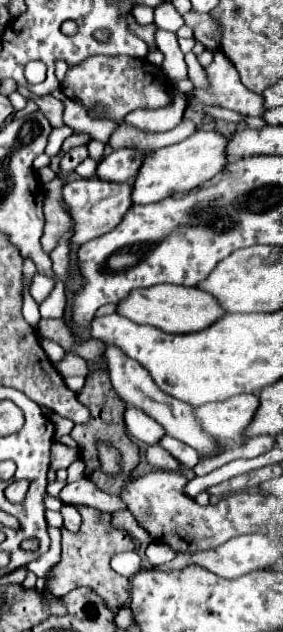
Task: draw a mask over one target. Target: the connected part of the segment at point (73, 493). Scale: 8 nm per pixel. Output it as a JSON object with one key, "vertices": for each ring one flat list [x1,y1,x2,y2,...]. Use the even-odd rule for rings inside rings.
{"vertices":[[88,478,66,484,59,493,59,498,65,504,98,507,99,510,103,511,114,512,114,510,124,510,126,508,126,506,122,506,122,500,118,496,102,492]]}

